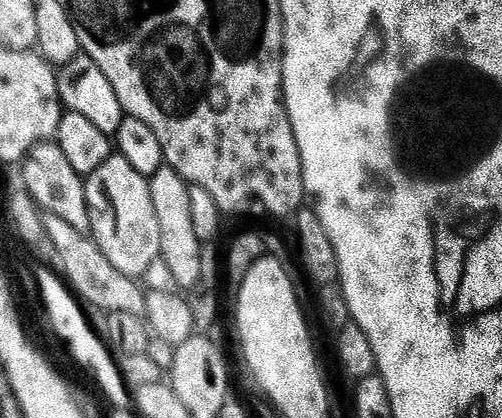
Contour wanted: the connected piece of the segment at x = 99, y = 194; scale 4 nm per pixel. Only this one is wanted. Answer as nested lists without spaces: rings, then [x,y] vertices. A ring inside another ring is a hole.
[[[120,153],[110,154],[99,169],[95,169],[85,179],[85,192],[89,206],[89,226],[91,238],[97,247],[119,269],[119,273],[130,277],[144,276],[149,268],[158,262],[161,253],[161,230],[159,217],[155,213],[155,201],[151,197],[149,179],[141,175]]]

